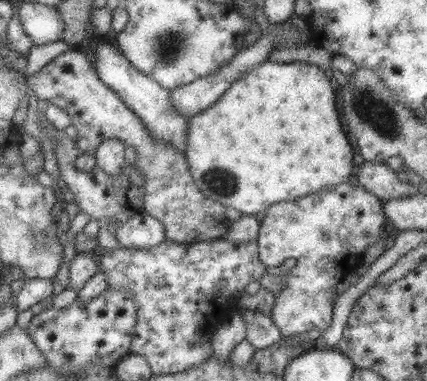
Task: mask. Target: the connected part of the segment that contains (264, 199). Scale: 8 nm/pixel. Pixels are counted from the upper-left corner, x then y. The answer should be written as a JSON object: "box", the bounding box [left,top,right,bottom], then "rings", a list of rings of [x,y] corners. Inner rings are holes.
{"box":[183,59,352,215],"rings":[[[266,59],[259,65],[245,70],[237,79],[234,79],[228,88],[208,108],[201,110],[198,114],[187,117],[185,130],[185,147],[183,155],[187,161],[188,173],[195,187],[206,197],[222,206],[234,208],[241,215],[255,215],[263,212],[271,204],[282,201],[291,201],[292,198],[301,197],[322,187],[334,186],[350,178],[352,172],[352,148],[344,136],[344,130],[340,126],[340,118],[334,108],[334,85],[333,79],[324,75],[315,64],[305,62],[279,63]]]}

